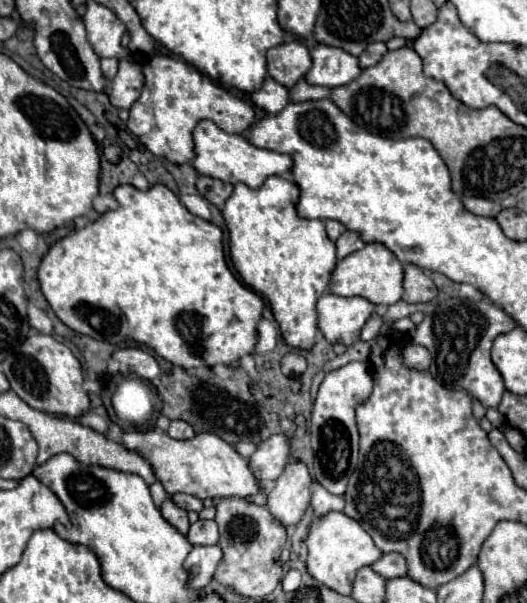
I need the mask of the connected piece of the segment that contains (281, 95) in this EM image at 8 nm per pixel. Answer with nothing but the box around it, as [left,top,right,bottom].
[250,76,288,114]

